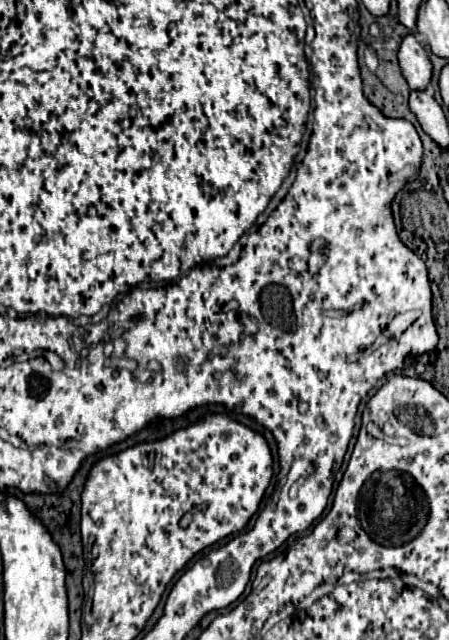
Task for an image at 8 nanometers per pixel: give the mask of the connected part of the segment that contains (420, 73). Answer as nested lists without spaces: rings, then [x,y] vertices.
[[[413,33],[405,35],[399,45],[399,65],[411,89],[425,89],[429,85],[431,61],[429,61],[427,51],[415,39]]]

